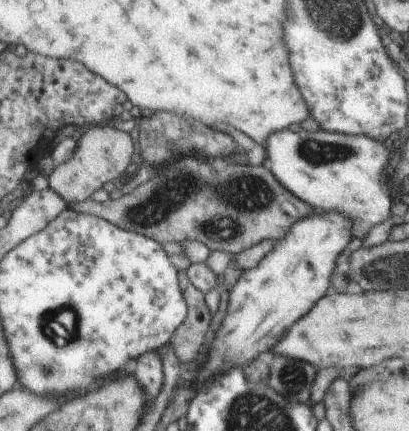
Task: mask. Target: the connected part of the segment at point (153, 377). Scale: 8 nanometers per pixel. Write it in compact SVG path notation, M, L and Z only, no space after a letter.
M156 350L148 351L146 354L140 355L140 358L134 361L133 366L132 373L137 375L138 383L144 389L148 405L150 405L150 403L156 401L156 397L164 389L162 359L160 359Z

